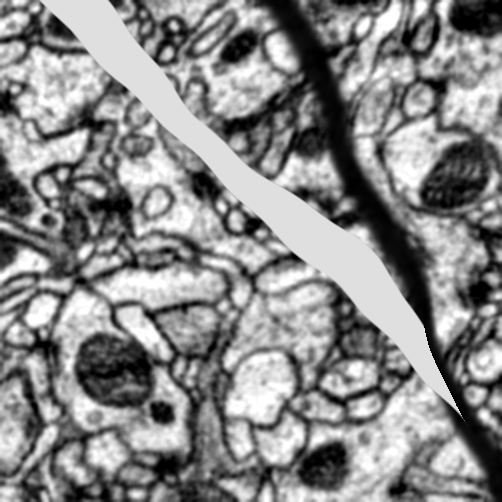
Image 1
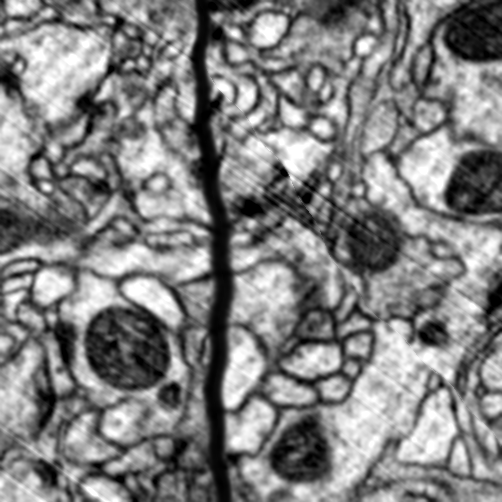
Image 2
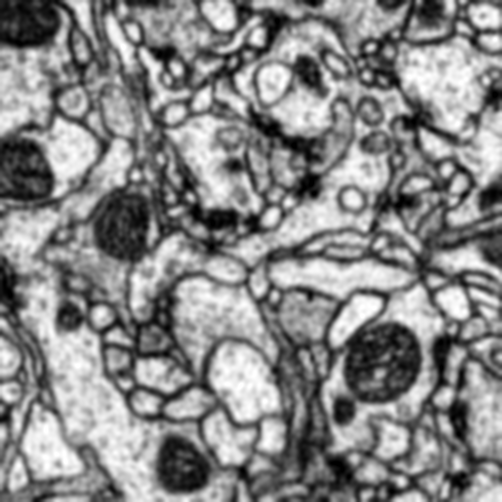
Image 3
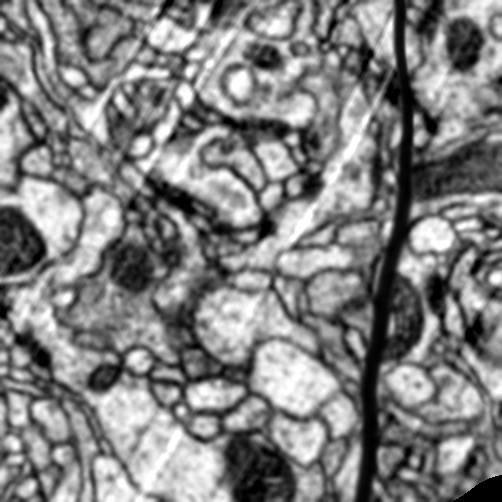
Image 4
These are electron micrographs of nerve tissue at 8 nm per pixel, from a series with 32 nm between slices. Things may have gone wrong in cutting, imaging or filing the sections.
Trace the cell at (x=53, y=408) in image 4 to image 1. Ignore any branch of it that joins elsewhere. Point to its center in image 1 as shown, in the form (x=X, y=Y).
(x=485, y=363)

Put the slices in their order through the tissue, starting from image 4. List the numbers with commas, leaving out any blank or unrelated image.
4, 2, 3, 1

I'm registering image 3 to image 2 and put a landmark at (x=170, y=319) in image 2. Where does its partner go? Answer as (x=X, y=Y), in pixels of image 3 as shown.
(x=342, y=333)

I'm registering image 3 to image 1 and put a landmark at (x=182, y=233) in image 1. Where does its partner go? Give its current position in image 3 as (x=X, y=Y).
(x=322, y=228)

